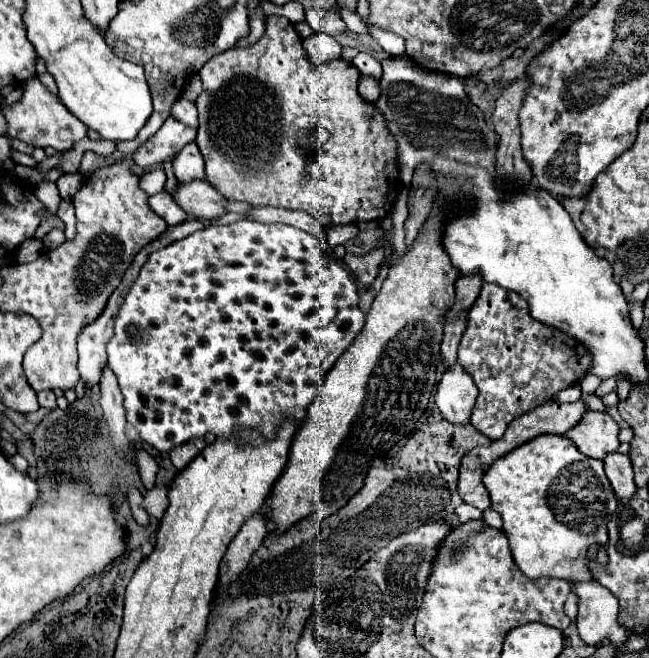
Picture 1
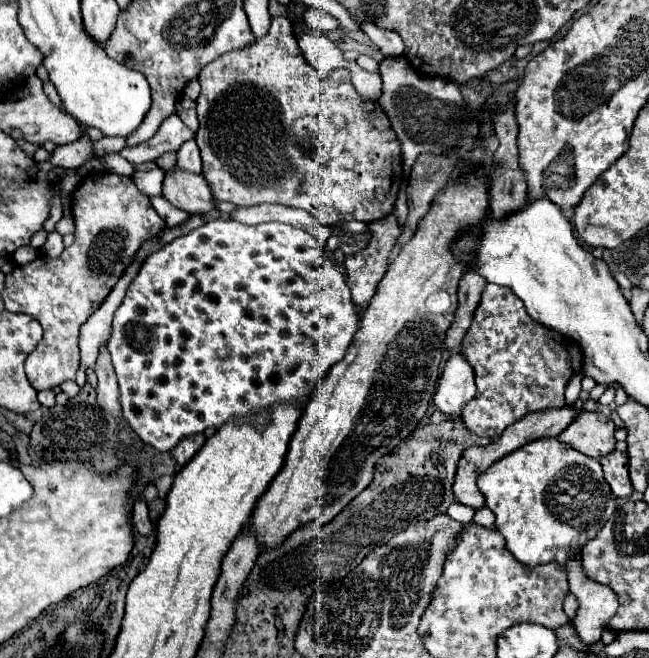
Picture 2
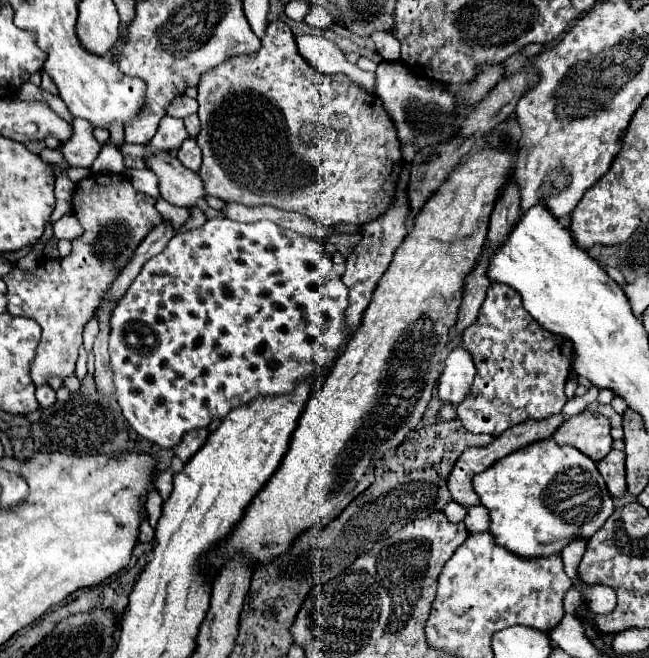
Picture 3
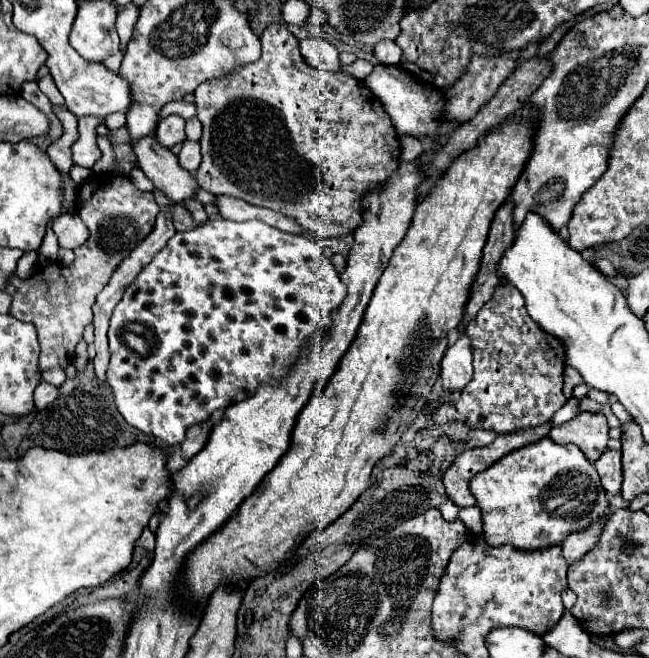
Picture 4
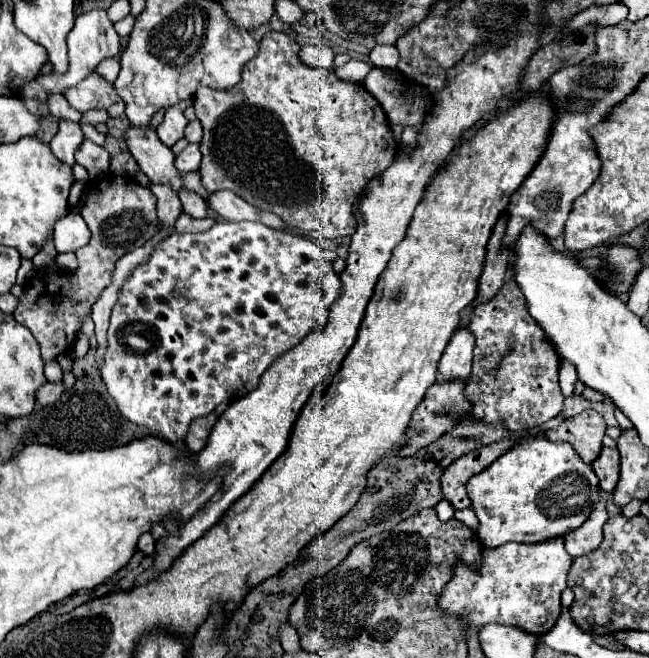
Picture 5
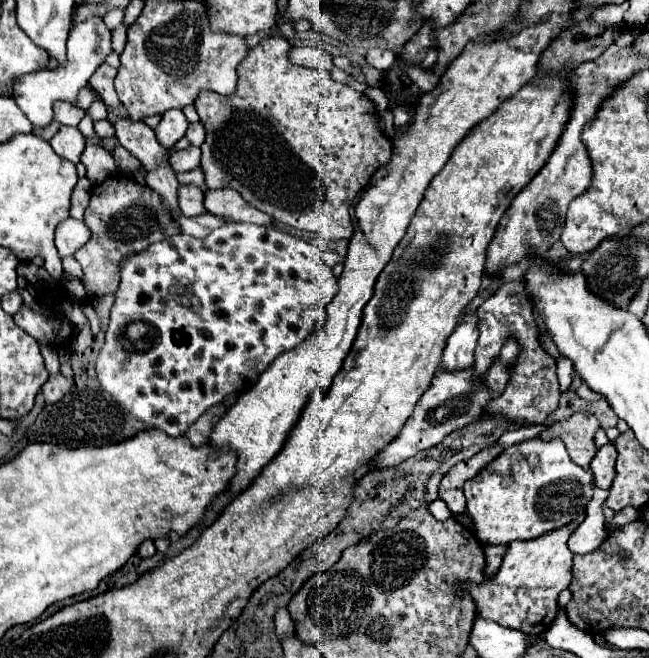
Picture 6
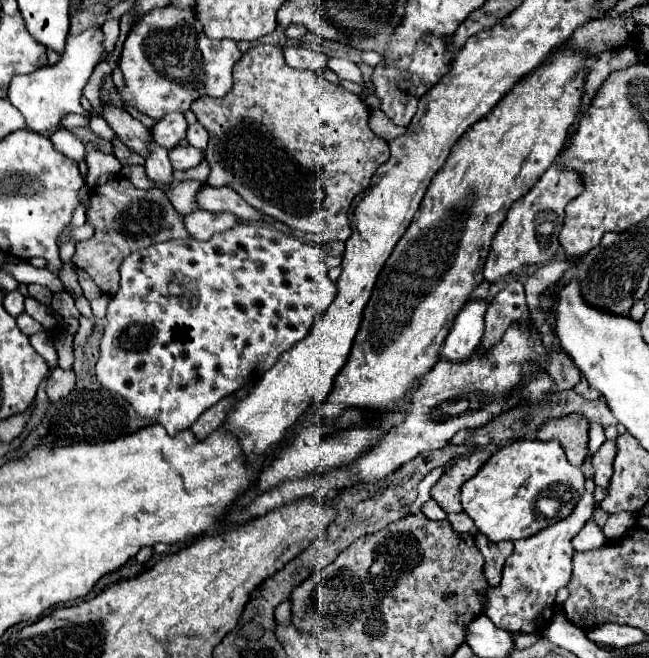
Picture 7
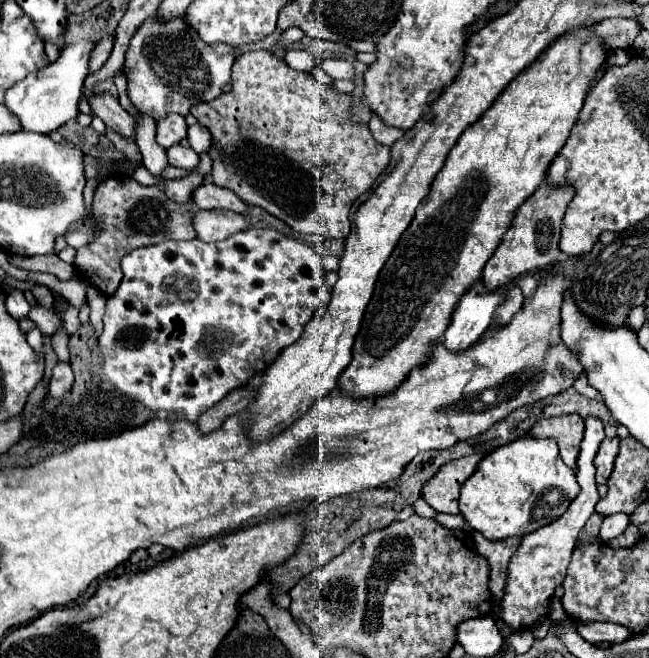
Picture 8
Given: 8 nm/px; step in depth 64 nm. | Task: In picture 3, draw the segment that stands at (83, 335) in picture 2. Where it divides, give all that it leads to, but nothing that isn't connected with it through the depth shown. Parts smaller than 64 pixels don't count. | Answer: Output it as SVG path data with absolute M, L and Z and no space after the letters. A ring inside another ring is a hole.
M94 314L94 318L88 320L88 324L84 326L84 350L88 354L92 352L92 344L98 334L100 334L100 320L98 320L98 314Z

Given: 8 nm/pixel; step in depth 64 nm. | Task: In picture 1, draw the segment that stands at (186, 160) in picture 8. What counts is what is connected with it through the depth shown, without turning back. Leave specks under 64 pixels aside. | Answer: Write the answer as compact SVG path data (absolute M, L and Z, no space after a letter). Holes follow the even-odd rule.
M190 142L182 148L182 152L172 162L174 174L180 184L188 184L192 180L204 180L206 178L206 166L204 158L196 146L196 142Z

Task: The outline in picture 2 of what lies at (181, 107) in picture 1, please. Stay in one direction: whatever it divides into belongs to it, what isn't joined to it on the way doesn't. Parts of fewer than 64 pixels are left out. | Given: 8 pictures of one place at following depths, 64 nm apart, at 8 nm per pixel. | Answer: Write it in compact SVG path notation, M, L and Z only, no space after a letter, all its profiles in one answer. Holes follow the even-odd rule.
M188 108L188 110L180 110L178 112L178 116L180 116L180 120L190 128L190 130L198 130L198 118L196 118L196 110L194 108Z

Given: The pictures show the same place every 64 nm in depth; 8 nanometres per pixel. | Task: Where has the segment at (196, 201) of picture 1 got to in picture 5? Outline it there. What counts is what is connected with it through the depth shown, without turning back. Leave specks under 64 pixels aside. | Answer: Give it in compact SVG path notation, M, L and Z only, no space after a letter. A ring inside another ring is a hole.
M128 128L126 144L150 182L168 184L174 192L184 188L182 174L174 166L172 150L158 140L152 128Z

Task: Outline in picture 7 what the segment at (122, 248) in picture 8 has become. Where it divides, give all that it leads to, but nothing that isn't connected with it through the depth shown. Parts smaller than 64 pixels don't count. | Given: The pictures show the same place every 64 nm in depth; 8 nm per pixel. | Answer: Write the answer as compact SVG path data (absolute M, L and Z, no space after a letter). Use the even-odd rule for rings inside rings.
M118 176L98 186L90 196L90 208L86 212L88 222L94 226L94 236L78 244L74 260L82 260L82 268L98 284L98 288L114 296L120 282L120 264L134 250L148 248L152 242L164 242L170 238L186 238L188 232L182 224L182 216L174 210L168 196L160 188L138 190L128 178Z

